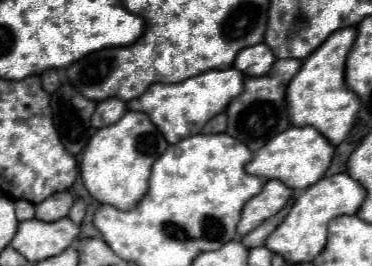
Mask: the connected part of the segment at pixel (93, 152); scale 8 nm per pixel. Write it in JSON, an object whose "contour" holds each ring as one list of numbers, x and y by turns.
{"contour":[[127,112,119,122,99,128,83,150,81,178,99,204,131,210,147,192,151,164,167,150,167,140,143,112]]}

